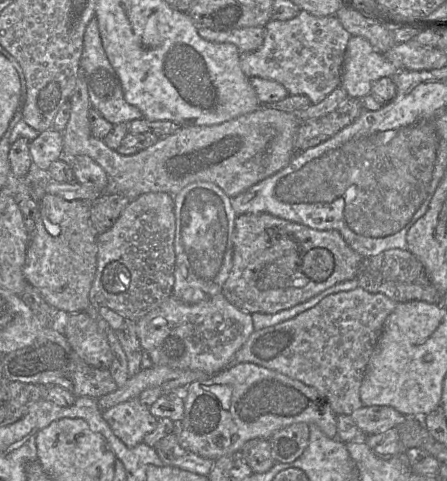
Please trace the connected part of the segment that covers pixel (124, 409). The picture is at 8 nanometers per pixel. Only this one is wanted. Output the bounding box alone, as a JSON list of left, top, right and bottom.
[102,398,158,446]

